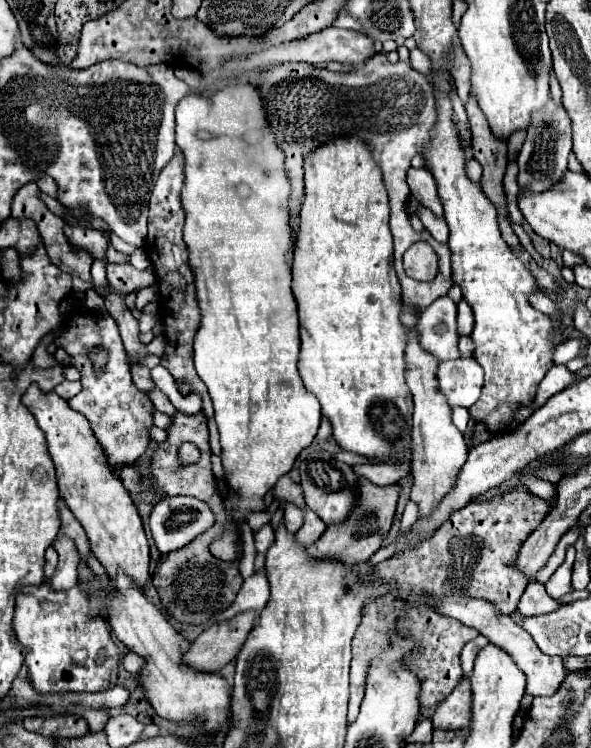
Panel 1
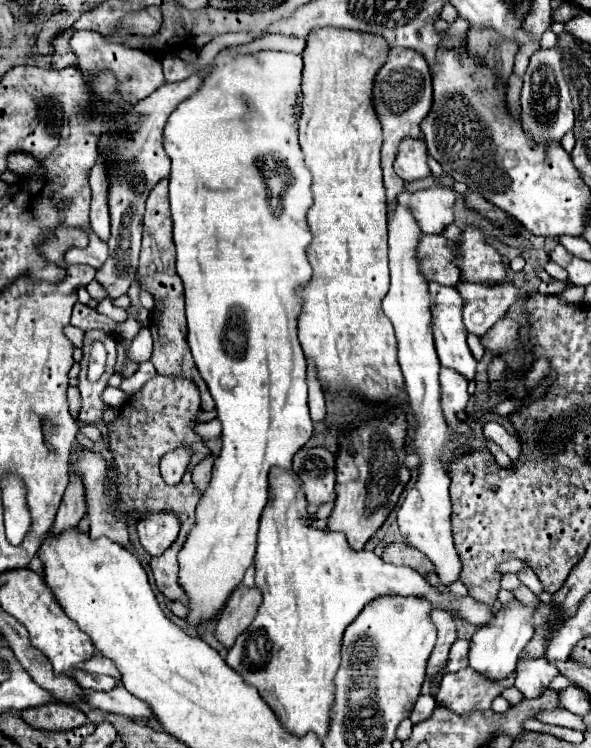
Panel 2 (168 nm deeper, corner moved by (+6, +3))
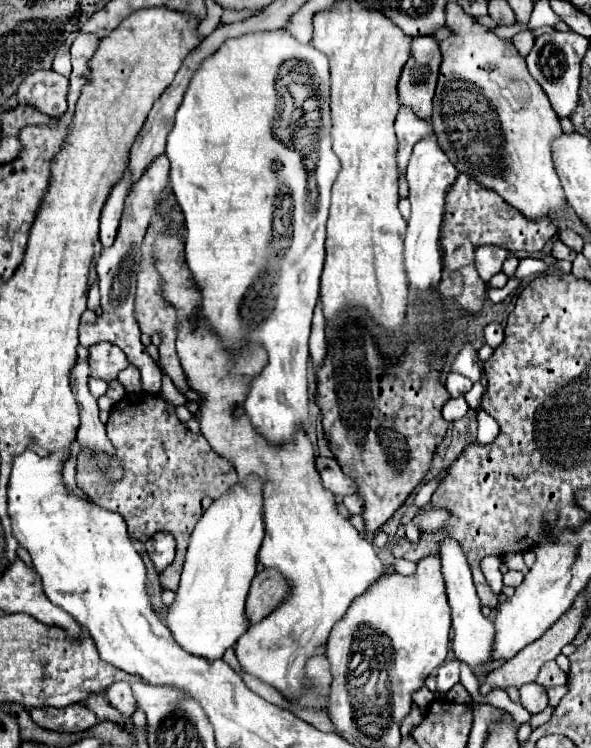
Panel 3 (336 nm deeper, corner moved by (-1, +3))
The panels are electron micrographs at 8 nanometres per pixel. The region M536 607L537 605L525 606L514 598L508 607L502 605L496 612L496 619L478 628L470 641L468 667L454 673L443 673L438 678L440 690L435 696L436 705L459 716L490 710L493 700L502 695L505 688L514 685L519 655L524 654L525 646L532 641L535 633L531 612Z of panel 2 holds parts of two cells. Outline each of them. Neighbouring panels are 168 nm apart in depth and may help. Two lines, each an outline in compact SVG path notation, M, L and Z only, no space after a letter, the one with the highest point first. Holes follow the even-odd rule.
M514 598L508 607L502 605L502 608L496 612L496 619L474 632L469 648L469 665L473 671L495 683L515 675L519 655L524 654L525 646L532 641L535 633L531 612L536 607L537 605L525 606Z
M468 665L454 673L443 673L438 678L440 690L435 696L435 702L459 716L488 711L493 700L502 695L505 688L513 687L514 681L515 675L499 683L491 682Z

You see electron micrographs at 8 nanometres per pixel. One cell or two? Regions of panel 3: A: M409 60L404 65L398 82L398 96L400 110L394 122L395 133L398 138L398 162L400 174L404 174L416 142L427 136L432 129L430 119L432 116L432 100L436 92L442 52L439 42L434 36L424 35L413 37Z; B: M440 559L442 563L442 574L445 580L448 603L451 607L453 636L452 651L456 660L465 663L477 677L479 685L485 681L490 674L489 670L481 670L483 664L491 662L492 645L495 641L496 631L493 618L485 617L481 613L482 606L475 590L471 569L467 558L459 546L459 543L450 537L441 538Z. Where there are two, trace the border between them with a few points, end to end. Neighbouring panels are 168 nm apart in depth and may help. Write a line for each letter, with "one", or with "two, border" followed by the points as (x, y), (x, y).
A: two, border (400, 107), (407, 106), (420, 118), (429, 121)
B: one

